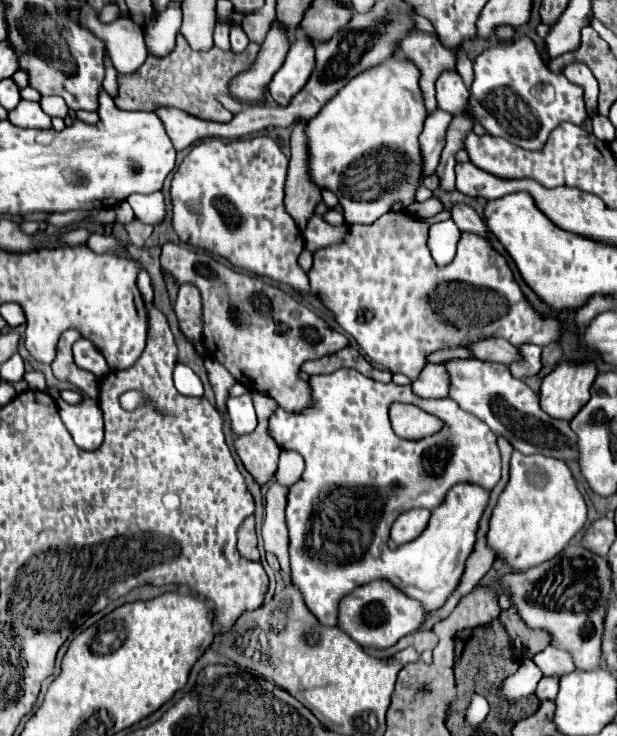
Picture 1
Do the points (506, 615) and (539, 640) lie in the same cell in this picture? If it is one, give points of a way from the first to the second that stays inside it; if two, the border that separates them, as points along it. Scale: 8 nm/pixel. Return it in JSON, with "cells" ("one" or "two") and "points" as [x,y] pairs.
{"cells":"one","points":[[521,632]]}

